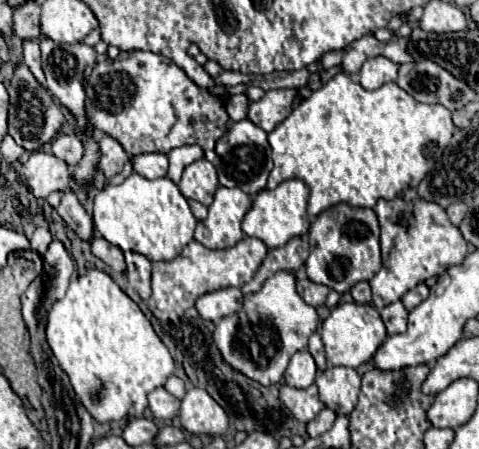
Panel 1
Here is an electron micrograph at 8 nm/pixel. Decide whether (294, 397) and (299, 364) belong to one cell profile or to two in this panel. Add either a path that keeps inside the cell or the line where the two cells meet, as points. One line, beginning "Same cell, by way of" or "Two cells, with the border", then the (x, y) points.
Two cells, with the border (283, 382), (285, 382), (288, 386), (292, 386), (292, 388), (299, 389), (309, 388), (313, 386), (315, 383)

